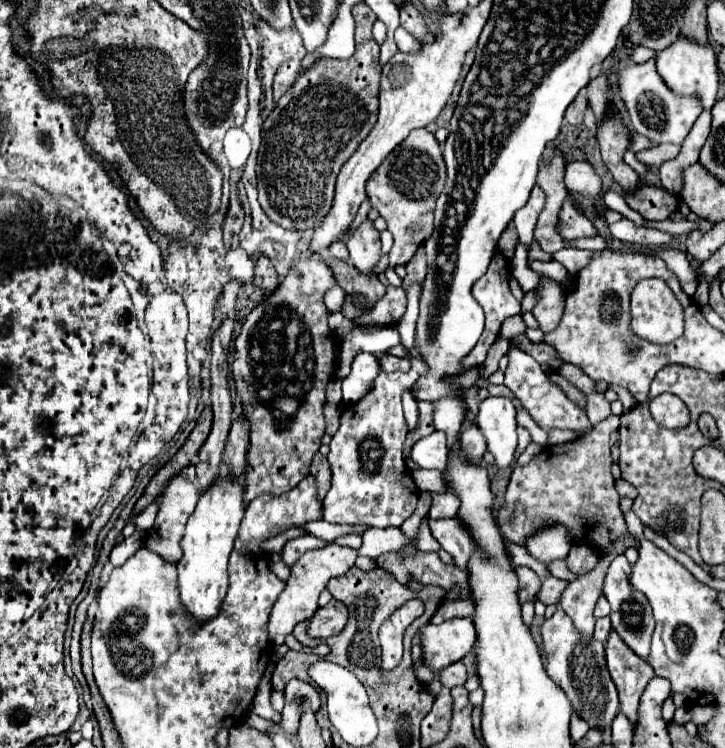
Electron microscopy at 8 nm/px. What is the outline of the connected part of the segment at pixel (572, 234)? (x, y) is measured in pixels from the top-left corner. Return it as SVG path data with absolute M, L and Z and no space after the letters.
M571 196L565 198L561 210L559 210L559 224L557 224L559 234L565 240L573 240L573 238L585 238L585 236L595 236L595 226L593 222L589 222L575 206Z

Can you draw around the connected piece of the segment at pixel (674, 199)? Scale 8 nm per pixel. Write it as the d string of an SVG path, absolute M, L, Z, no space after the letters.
M643 182L637 192L625 194L625 202L629 204L629 208L637 210L645 220L667 220L673 212L679 210L681 198L673 192Z

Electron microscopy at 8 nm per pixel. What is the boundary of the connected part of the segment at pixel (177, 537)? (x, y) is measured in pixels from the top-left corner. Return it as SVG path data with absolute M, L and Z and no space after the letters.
M175 474L167 486L163 488L163 492L157 496L157 504L159 504L159 512L157 512L157 518L155 518L155 524L153 528L149 530L149 534L145 534L145 548L159 554L163 560L175 564L181 560L183 556L183 550L181 550L181 538L183 538L183 532L185 532L185 524L187 524L187 518L193 514L195 506L197 506L197 500L199 500L201 492L193 486L193 482L183 476L183 474Z

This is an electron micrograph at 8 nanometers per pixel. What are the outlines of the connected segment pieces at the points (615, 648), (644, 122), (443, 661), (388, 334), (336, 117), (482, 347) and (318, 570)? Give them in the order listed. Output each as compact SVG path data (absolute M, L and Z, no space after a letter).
M611 632L609 636L605 652L607 652L609 672L619 690L621 712L625 712L629 720L635 724L639 698L649 680L655 676L653 668L649 668L649 664L643 658L639 658L615 632Z
M655 58L643 64L631 64L617 74L617 90L627 106L633 128L653 140L655 144L683 144L685 136L693 128L695 120L703 112L703 104L697 96L681 96L671 92L657 72Z
M453 618L439 626L427 624L419 630L423 662L433 672L441 672L453 662L459 662L473 648L475 628L469 618Z
M353 328L347 334L337 336L337 376L345 378L351 372L351 362L359 352L371 352L381 356L385 350L399 344L397 328L379 328L375 332L361 332Z
M359 2L353 6L355 18L355 44L357 50L349 60L321 60L307 68L297 82L279 98L275 110L267 116L261 130L261 146L257 154L257 192L263 212L279 226L289 230L309 230L315 228L329 212L335 194L335 180L341 166L367 138L377 122L379 112L379 44L371 34L371 26L377 20L375 12Z
M495 252L495 256L493 256L493 260L491 260L491 264L489 264L489 270L485 272L485 276L483 276L481 280L477 280L477 284L473 286L473 298L479 302L479 306L481 306L483 312L485 312L485 330L483 330L483 334L481 334L477 346L473 348L473 354L469 354L469 356L465 358L465 366L467 366L467 368L477 368L477 366L481 366L481 364L485 362L487 350L489 350L491 344L497 340L503 320L521 312L519 300L515 300L513 294L509 292L509 264L507 264L507 260L505 260L499 252Z
M329 542L325 544L323 548L317 548L317 550L309 550L305 552L293 566L291 566L291 574L289 574L289 580L287 580L287 586L285 590L281 592L279 600L275 602L273 606L273 612L271 612L271 618L269 618L269 638L275 646L281 646L285 642L285 636L293 632L295 624L299 622L305 622L309 616L315 614L315 610L319 608L317 606L317 598L319 598L319 592L327 586L327 582L335 576L343 576L353 564L355 564L355 558L357 558L357 550L353 548L343 548L335 542Z

